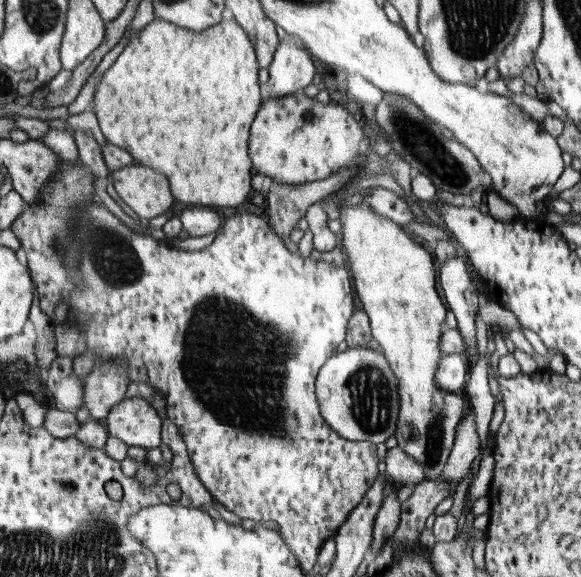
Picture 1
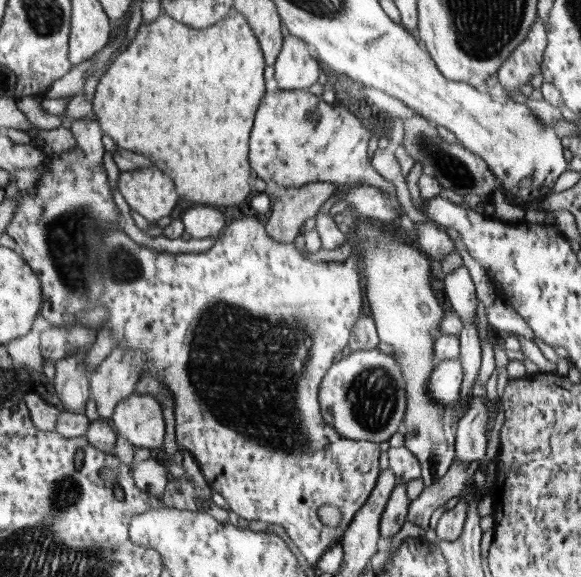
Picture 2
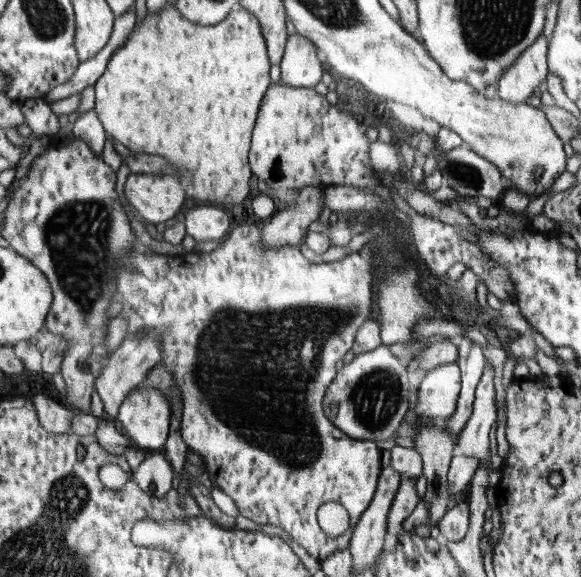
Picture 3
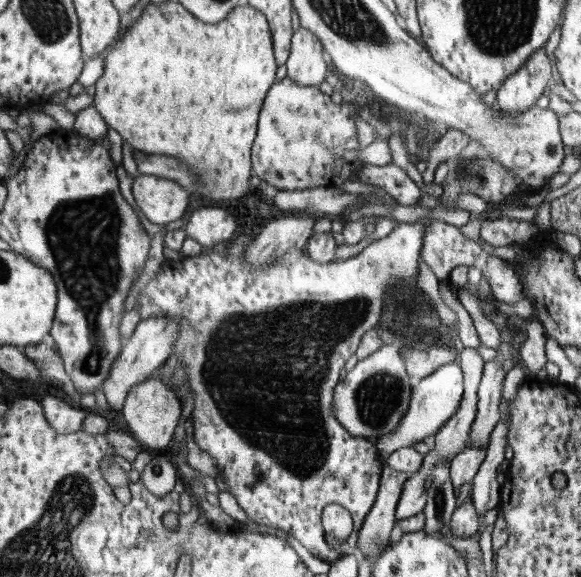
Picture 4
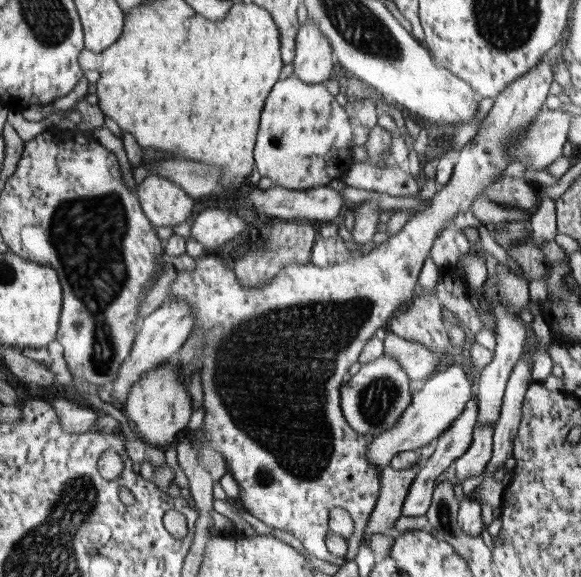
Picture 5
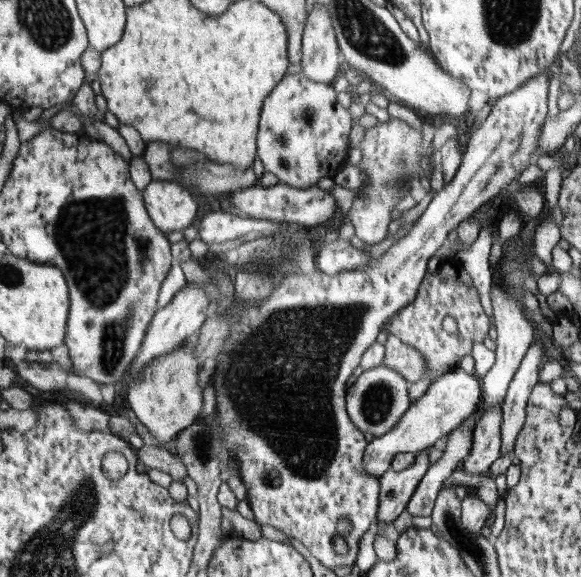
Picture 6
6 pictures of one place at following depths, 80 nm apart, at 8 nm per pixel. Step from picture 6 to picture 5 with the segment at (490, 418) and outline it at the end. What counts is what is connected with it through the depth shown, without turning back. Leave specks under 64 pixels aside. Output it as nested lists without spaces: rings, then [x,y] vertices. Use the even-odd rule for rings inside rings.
[[[477,423],[470,449],[454,462],[456,484],[484,473],[486,465],[492,459],[492,443],[494,443],[492,435],[494,435],[494,425]]]

